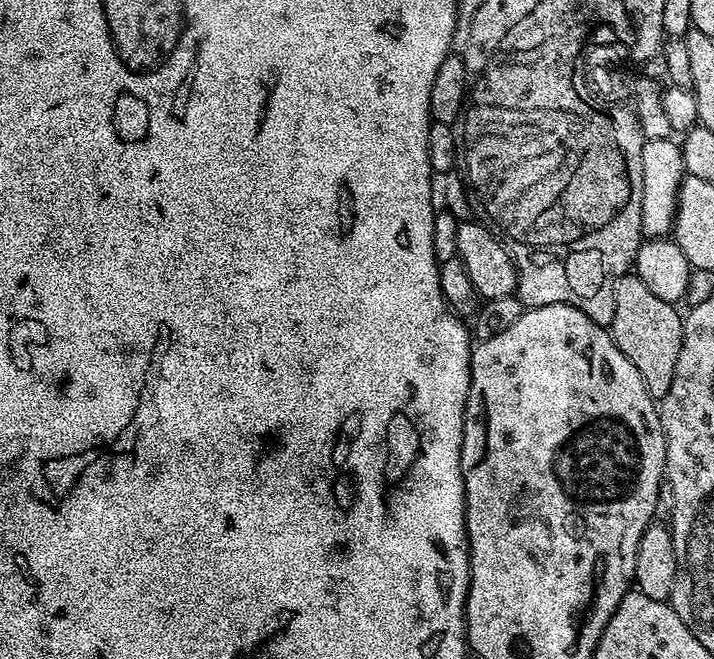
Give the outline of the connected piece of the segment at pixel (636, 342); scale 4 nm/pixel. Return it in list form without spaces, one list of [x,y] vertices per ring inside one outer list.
[[[625,274],[614,282],[614,318],[610,325],[612,340],[630,358],[634,370],[642,374],[646,390],[653,400],[663,400],[670,382],[674,382],[674,366],[678,366],[678,354],[684,345],[684,316],[677,305],[662,302],[642,278],[635,274]]]

